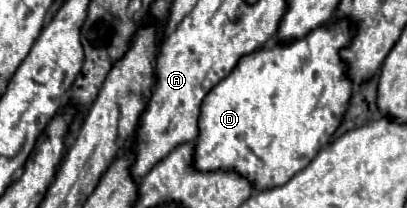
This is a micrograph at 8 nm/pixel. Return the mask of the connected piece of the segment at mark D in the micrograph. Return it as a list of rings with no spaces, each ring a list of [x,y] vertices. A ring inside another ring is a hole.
[[[342,19],[342,21],[338,21],[338,23],[334,25],[334,29],[328,29],[328,25],[322,25],[322,27],[310,31],[302,41],[292,41],[292,43],[288,43],[288,45],[276,45],[276,47],[272,47],[272,49],[268,49],[268,51],[262,49],[262,51],[256,51],[256,53],[250,53],[250,55],[242,57],[240,63],[236,65],[236,69],[234,69],[224,81],[220,81],[220,83],[204,97],[204,101],[202,101],[200,119],[198,119],[200,137],[198,137],[198,141],[194,143],[192,167],[194,167],[196,171],[202,171],[202,173],[206,173],[206,171],[234,171],[234,173],[246,177],[246,179],[252,183],[252,187],[258,189],[258,191],[260,191],[260,189],[274,189],[276,185],[288,183],[300,169],[304,169],[304,167],[312,161],[312,157],[316,157],[316,153],[320,151],[320,147],[324,147],[324,145],[330,141],[332,133],[334,133],[334,131],[338,129],[338,125],[340,125],[340,119],[342,119],[342,115],[344,115],[344,111],[346,111],[346,105],[348,105],[348,99],[350,99],[350,95],[352,95],[352,81],[344,75],[344,73],[346,73],[346,63],[340,59],[338,51],[350,43],[352,35],[354,35],[354,29],[350,29],[350,23],[348,23],[346,19]]]

